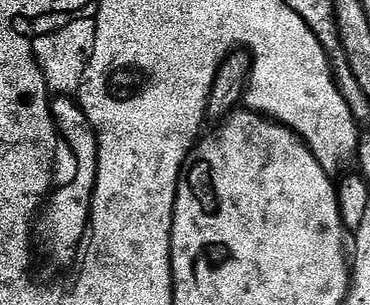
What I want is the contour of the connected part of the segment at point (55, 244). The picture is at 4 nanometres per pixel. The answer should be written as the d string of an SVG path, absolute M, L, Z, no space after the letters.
M53 98L50 103L52 121L56 124L59 138L66 142L67 150L80 155L80 179L68 187L68 191L52 191L47 200L48 208L44 211L44 240L42 246L52 251L60 263L64 259L72 259L72 251L76 251L76 239L80 239L80 227L84 227L84 211L88 211L88 187L92 187L92 154L96 151L96 132L93 131L84 110L75 98Z

